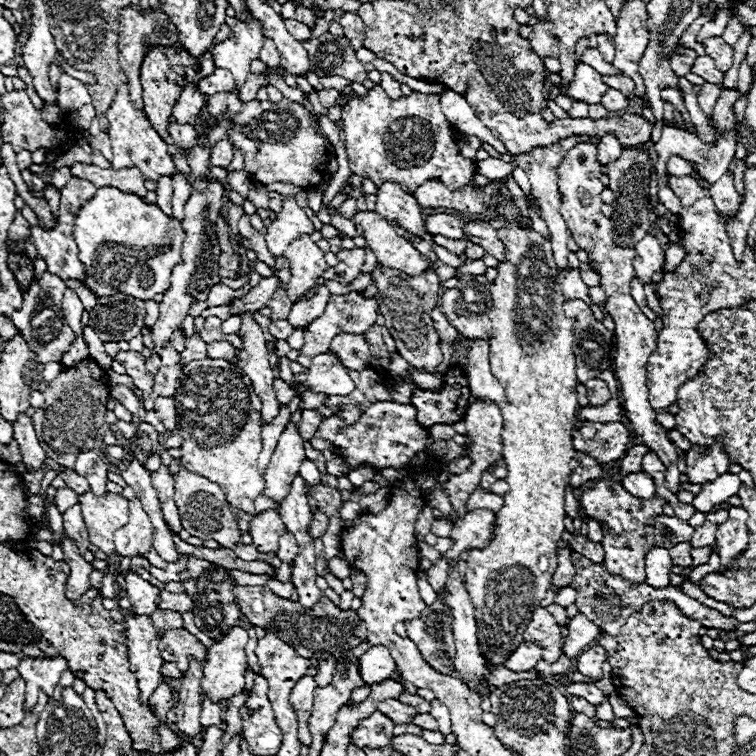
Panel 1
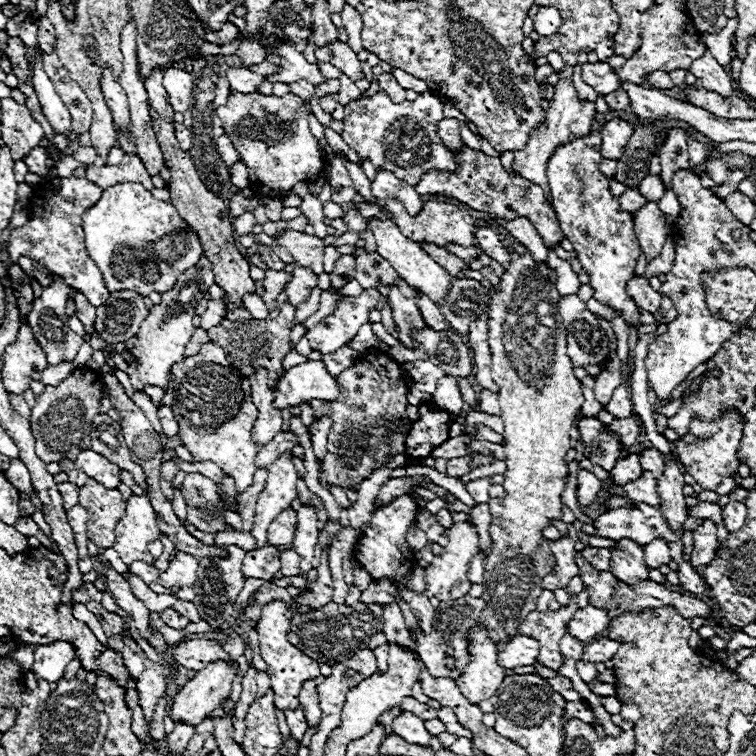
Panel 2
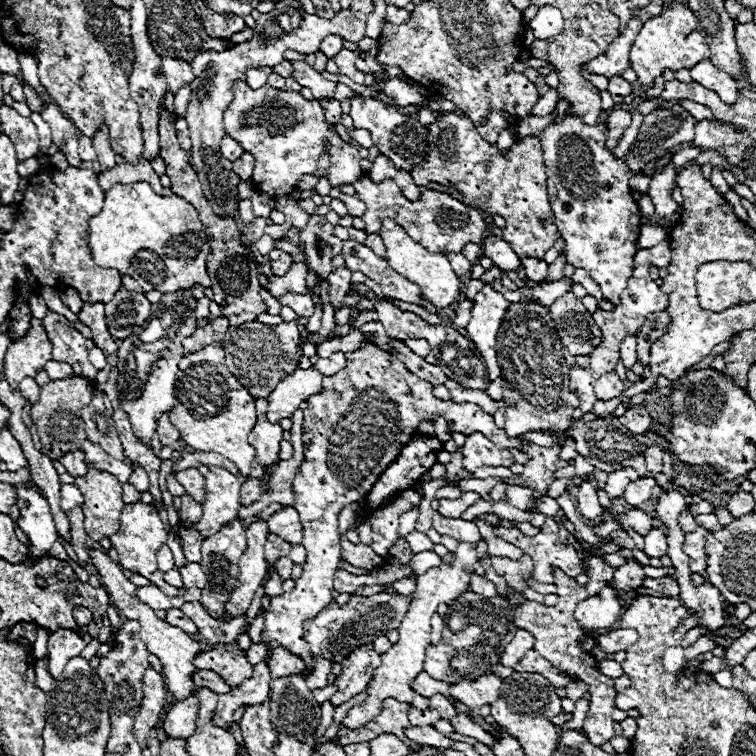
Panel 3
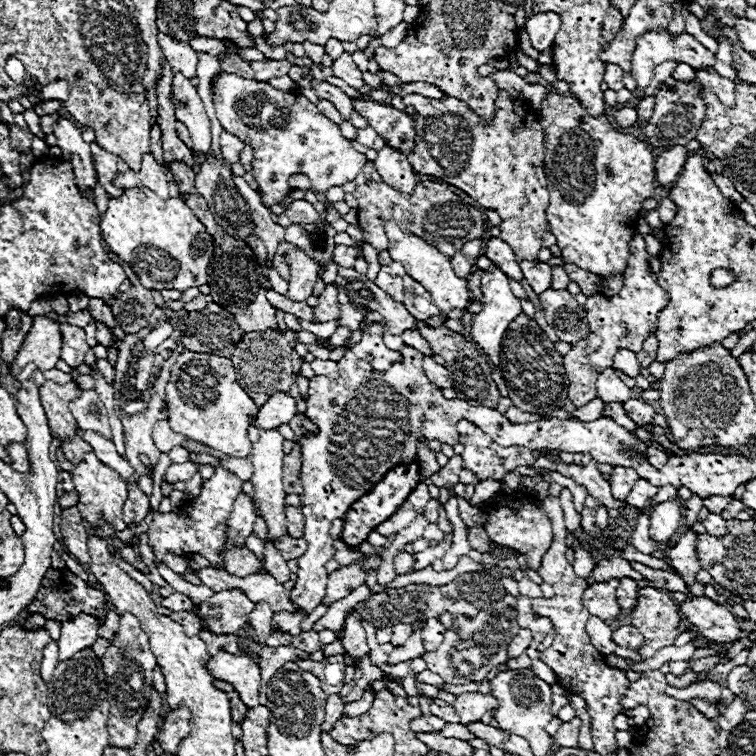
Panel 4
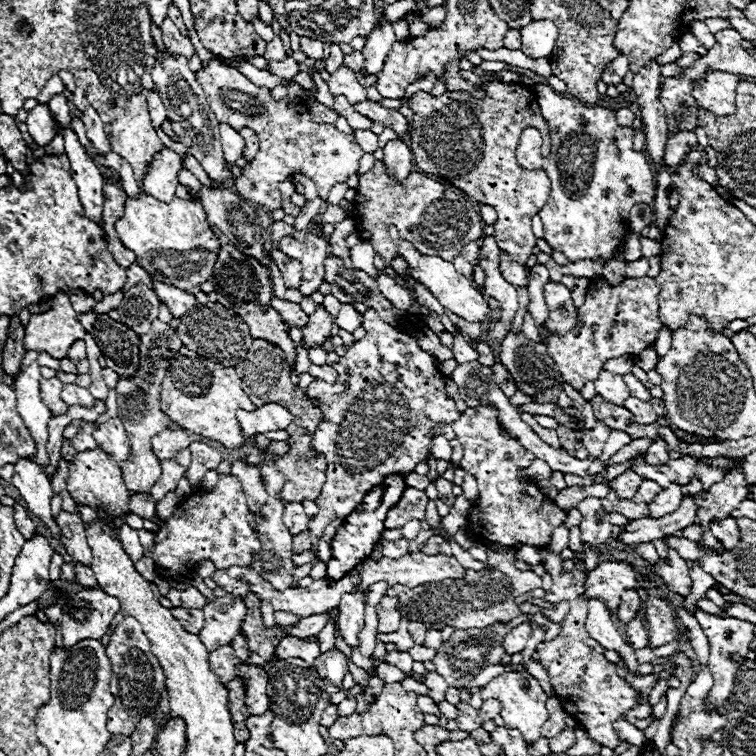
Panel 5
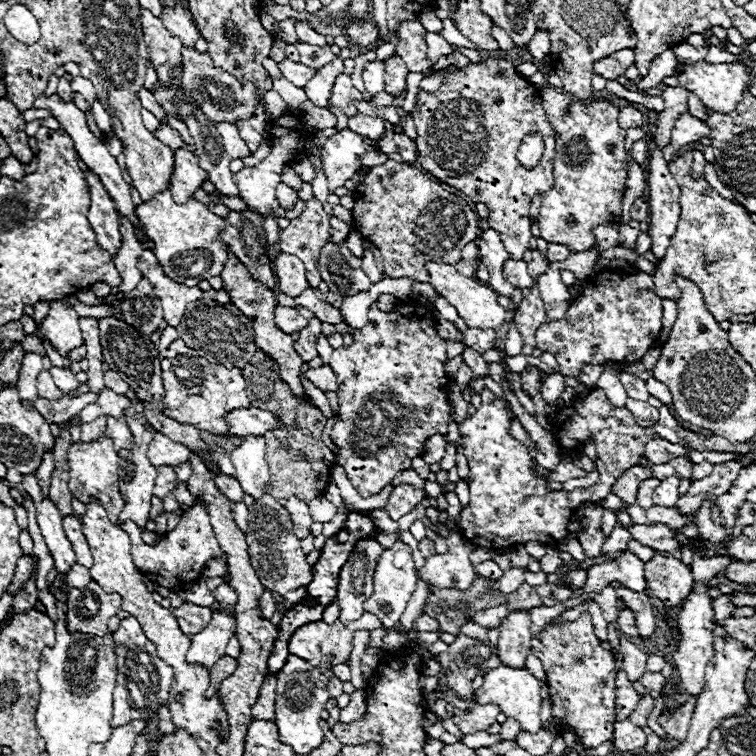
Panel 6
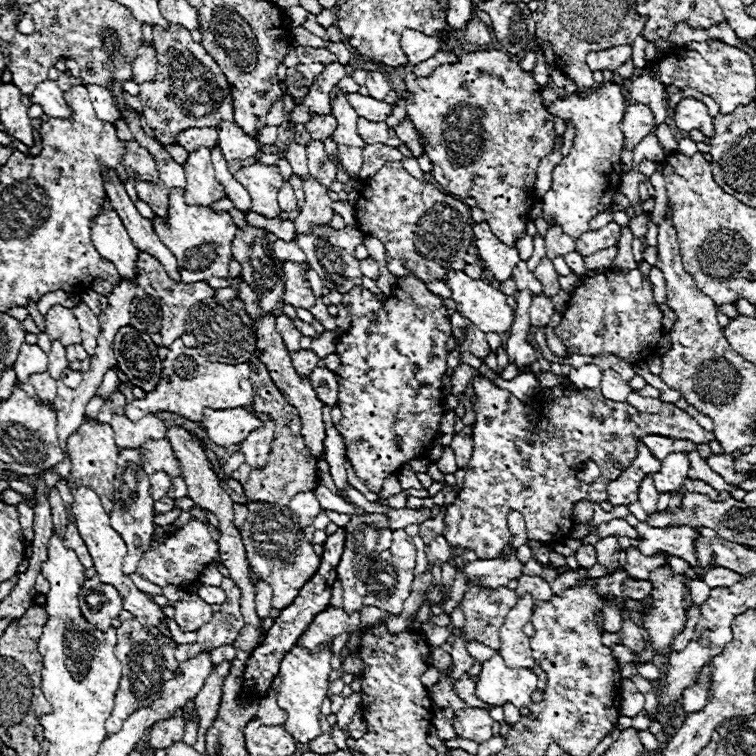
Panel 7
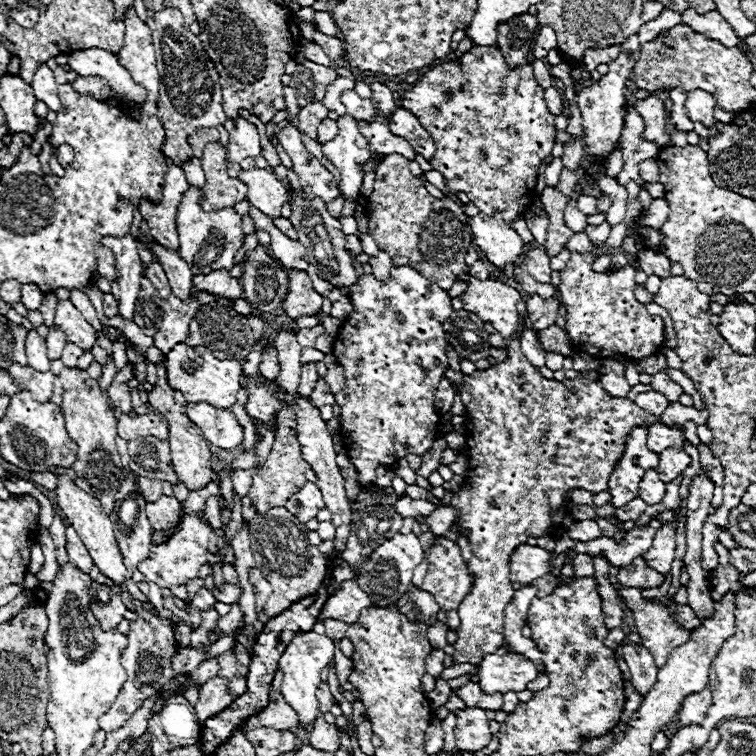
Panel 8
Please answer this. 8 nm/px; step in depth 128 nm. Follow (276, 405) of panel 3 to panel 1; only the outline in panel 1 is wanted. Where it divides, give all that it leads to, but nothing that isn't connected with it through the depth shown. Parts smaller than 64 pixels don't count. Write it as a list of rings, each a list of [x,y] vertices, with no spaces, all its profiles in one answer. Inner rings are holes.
[[[318,354],[312,358],[312,366],[302,374],[294,374],[294,382],[304,384],[314,394],[326,396],[346,396],[354,390],[348,368],[330,354]]]

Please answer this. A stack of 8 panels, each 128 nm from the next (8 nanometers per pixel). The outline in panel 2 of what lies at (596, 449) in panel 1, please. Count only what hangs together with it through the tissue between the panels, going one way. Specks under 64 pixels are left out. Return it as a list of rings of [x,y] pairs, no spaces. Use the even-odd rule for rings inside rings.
[[[636,416],[614,420],[610,426],[624,438],[624,446],[632,446],[636,442],[636,438],[642,434],[642,424]]]

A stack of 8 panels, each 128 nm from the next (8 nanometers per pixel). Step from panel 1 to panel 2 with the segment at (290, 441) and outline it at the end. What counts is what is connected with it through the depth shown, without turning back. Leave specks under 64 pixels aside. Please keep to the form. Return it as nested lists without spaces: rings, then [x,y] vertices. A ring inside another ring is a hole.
[[[290,452],[282,454],[270,468],[264,490],[258,494],[256,516],[252,524],[252,536],[256,538],[256,548],[262,548],[268,540],[268,526],[280,510],[288,508],[292,498],[296,498],[296,468],[290,462]]]

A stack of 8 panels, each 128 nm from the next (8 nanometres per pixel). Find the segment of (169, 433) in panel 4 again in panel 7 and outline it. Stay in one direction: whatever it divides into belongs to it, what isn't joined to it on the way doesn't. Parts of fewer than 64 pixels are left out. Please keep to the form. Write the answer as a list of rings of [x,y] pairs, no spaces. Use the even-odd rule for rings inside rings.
[[[166,438],[160,440],[146,440],[142,446],[142,460],[140,466],[144,468],[144,472],[148,476],[156,474],[156,472],[166,472],[168,476],[180,476],[180,468],[178,468],[178,460],[172,452],[172,446]]]

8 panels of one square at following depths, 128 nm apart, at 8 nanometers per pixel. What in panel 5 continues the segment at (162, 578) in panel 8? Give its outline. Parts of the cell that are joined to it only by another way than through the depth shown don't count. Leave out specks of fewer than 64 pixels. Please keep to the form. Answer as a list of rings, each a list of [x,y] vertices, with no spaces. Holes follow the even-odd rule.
[[[222,474],[214,490],[202,490],[180,502],[178,510],[166,520],[166,524],[168,536],[160,544],[152,546],[150,554],[156,568],[160,572],[166,570],[170,576],[190,578],[202,560],[214,562],[218,570],[226,570],[230,566],[250,566],[254,552],[260,548],[256,532],[250,528],[244,492],[238,478],[232,474]],[[124,524],[124,526],[120,526],[120,538],[122,538],[124,550],[128,552],[132,562],[138,562],[144,556],[144,548],[138,540],[138,532],[134,528],[130,528],[128,524]]]

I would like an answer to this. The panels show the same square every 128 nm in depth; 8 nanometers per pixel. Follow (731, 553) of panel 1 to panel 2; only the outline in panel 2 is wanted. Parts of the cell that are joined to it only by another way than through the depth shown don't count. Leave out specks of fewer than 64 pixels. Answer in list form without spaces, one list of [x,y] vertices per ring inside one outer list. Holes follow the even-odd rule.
[[[730,500],[722,510],[722,518],[724,518],[728,532],[740,530],[744,526],[744,520],[746,520],[746,504],[738,502],[738,500]]]

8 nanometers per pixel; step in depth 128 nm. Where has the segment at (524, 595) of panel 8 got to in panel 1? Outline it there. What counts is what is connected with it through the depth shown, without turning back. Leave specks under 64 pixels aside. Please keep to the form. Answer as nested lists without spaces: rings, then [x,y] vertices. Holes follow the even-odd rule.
[[[522,642],[504,662],[504,668],[514,670],[514,672],[524,672],[524,670],[532,670],[536,666],[536,662],[542,660],[542,648],[534,642]]]

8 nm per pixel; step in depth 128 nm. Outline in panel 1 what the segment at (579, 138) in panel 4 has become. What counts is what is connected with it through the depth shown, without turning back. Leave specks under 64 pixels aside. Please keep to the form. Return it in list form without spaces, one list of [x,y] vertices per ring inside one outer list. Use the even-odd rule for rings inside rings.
[[[580,142],[574,148],[570,148],[560,166],[556,168],[558,176],[558,190],[562,198],[562,216],[566,220],[566,226],[576,240],[576,244],[588,252],[588,262],[592,264],[592,270],[600,274],[600,288],[606,292],[606,310],[614,318],[616,324],[616,358],[614,358],[614,374],[620,382],[622,390],[622,404],[624,404],[624,420],[628,420],[628,426],[632,424],[632,430],[642,436],[644,444],[658,454],[658,458],[666,466],[666,480],[664,486],[678,494],[680,488],[680,472],[678,472],[678,448],[668,440],[668,434],[664,428],[656,424],[656,412],[648,404],[648,390],[646,390],[646,362],[652,350],[656,348],[656,328],[654,322],[648,320],[638,304],[634,302],[630,294],[630,280],[634,278],[634,248],[620,248],[614,244],[614,224],[608,216],[602,214],[602,182],[600,182],[600,162],[596,160],[598,148],[590,142]]]

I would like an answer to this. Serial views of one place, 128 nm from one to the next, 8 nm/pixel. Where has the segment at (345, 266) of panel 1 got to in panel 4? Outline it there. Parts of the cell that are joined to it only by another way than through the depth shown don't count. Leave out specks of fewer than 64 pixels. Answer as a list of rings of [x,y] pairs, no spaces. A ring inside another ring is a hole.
[[[330,284],[324,288],[324,292],[320,294],[318,306],[314,308],[314,322],[328,322],[328,320],[338,320],[340,318],[340,310],[338,310],[338,298],[336,298],[338,290],[336,284]]]

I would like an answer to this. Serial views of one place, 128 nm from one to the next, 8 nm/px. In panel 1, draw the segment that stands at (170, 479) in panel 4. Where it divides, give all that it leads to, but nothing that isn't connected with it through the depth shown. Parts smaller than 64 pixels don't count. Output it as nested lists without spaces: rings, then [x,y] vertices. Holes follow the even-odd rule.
[[[178,460],[172,462],[170,470],[174,476],[174,488],[176,488],[174,500],[180,510],[182,526],[196,538],[216,540],[222,548],[234,548],[234,544],[240,542],[240,530],[238,530],[236,518],[232,516],[230,508],[228,508],[222,488],[216,482],[212,482],[200,474],[192,474],[192,472],[184,470]]]

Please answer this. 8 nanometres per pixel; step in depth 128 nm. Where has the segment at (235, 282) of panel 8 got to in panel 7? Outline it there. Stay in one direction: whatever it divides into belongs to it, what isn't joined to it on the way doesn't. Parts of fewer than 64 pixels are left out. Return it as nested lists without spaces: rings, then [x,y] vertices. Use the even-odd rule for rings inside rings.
[[[140,252],[140,258],[138,258],[136,264],[138,264],[138,270],[142,270],[142,272],[148,274],[152,288],[154,288],[154,290],[158,292],[158,296],[160,296],[160,309],[163,313],[160,336],[162,336],[162,346],[168,348],[176,338],[180,338],[180,336],[184,334],[184,324],[186,324],[186,318],[188,318],[188,310],[190,310],[190,306],[194,306],[196,302],[202,302],[204,298],[214,298],[216,290],[210,288],[206,280],[202,280],[202,282],[194,282],[194,284],[184,284],[184,282],[176,284],[174,280],[168,278],[164,266],[162,266],[154,256],[150,256],[150,254],[146,254],[146,252]]]

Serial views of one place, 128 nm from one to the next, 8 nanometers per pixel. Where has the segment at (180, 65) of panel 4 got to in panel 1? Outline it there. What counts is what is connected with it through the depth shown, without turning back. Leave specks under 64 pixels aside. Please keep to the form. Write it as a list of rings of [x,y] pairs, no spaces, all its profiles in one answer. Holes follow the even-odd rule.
[[[186,84],[180,92],[180,98],[174,104],[174,118],[178,122],[190,122],[192,124],[192,116],[196,116],[200,112],[204,104],[204,96],[198,92],[196,84]]]

